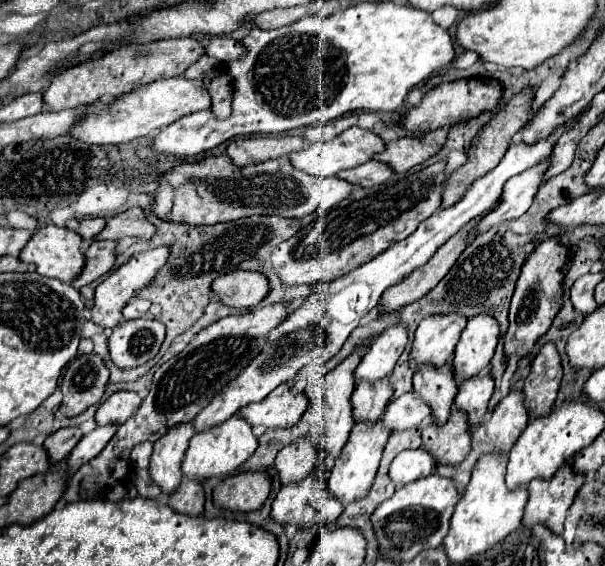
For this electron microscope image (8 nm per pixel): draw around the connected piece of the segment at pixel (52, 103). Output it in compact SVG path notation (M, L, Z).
M165 38L149 44L131 44L115 48L113 52L77 64L67 72L53 78L51 86L43 92L43 102L51 112L63 108L75 108L79 104L93 104L103 98L113 98L135 90L137 86L151 84L161 78L181 76L191 64L195 64L203 56L203 44L195 38Z

